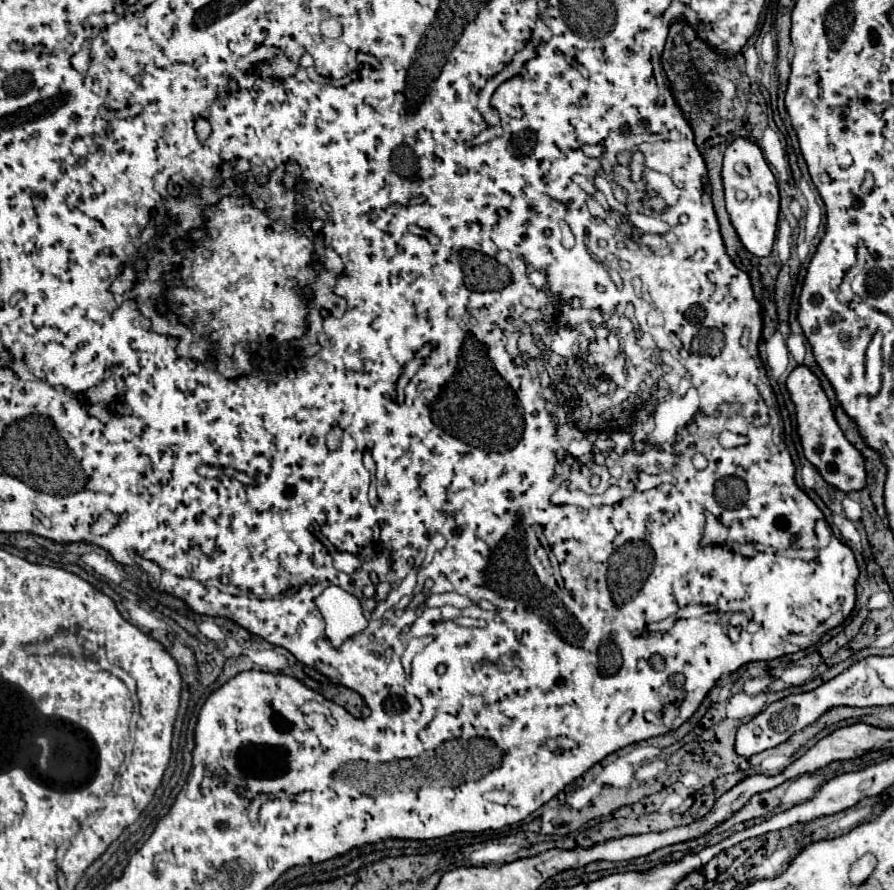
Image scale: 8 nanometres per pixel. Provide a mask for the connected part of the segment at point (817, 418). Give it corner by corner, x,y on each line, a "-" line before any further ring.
795,367
791,371
791,375
787,377
787,389
791,395
791,401
795,405
795,413
797,413
797,433
801,437
801,445
803,445
803,453
807,457
807,461
811,465
817,467
817,471
821,473
821,477
837,487
839,491
859,491
865,485
865,465
863,465
863,457
861,453
849,445
849,441
845,441
843,432
839,429
829,399
823,393
819,379
805,367

